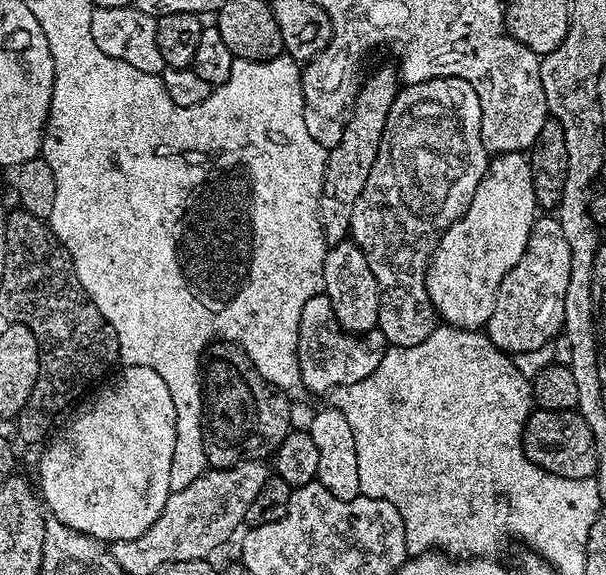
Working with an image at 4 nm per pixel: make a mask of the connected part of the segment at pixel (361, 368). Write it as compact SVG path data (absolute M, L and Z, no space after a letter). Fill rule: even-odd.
M319 292L303 305L297 324L297 358L302 386L313 393L329 395L334 389L359 383L378 372L387 360L387 342L378 328L360 335L346 333L335 319L331 299Z

